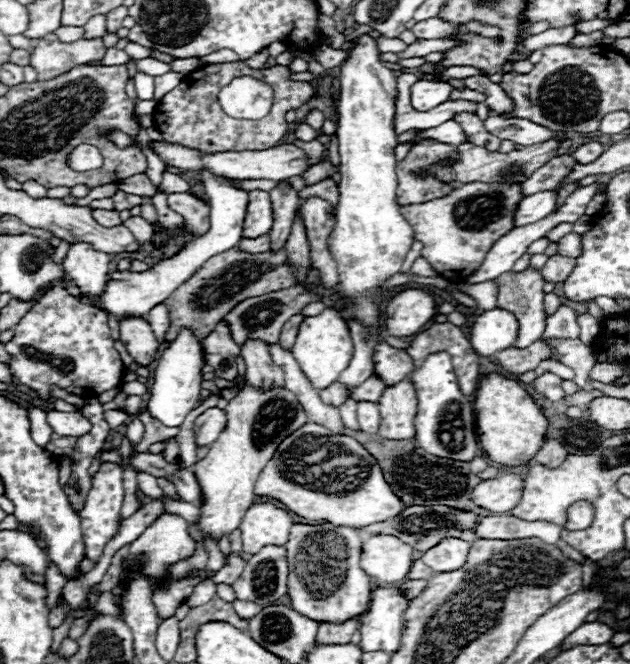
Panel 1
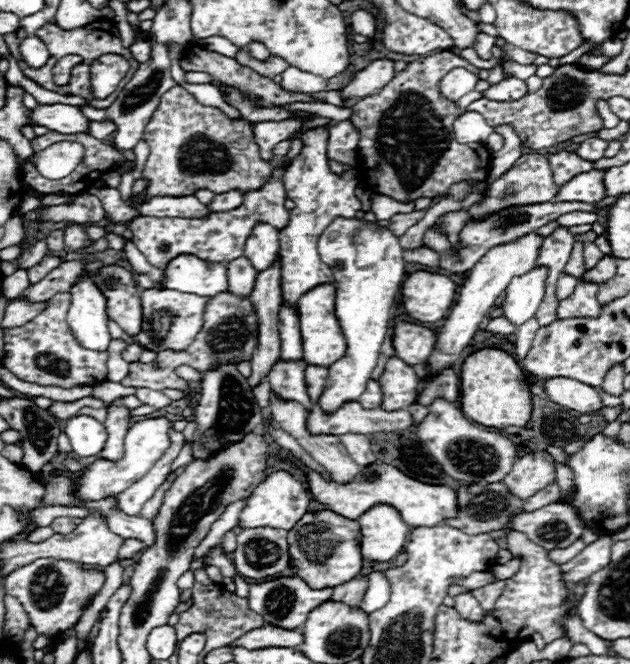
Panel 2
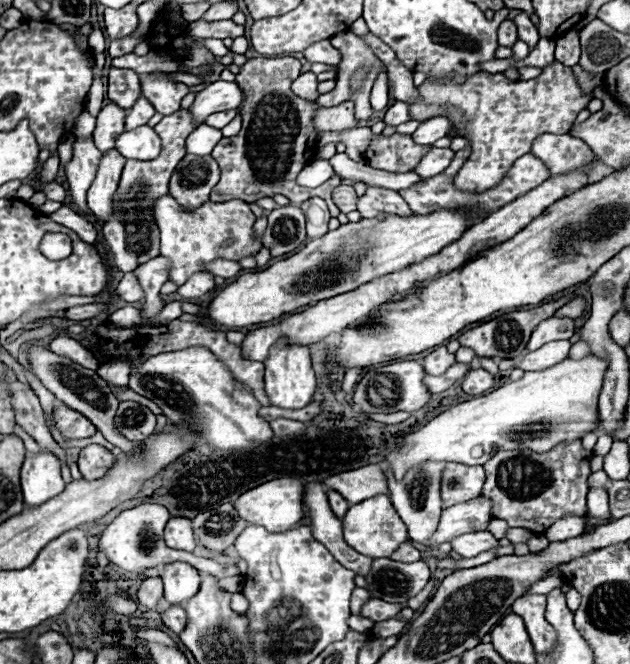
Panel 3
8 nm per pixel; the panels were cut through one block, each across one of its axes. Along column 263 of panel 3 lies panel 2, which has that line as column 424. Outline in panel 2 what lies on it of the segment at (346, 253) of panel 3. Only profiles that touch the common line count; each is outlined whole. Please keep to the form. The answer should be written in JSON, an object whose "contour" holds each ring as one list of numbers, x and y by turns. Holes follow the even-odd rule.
{"contour":[[418,270,402,284,404,312,420,322,436,322,446,316,456,296,456,284,442,274]]}

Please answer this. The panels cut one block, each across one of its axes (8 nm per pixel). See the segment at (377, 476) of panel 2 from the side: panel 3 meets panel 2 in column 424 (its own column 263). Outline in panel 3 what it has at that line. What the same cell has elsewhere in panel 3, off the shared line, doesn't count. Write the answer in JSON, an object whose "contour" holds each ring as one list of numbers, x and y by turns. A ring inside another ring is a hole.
{"contour":[[280,478,264,482,258,488,244,492,234,502,234,506,240,512,240,516,244,516,244,520,248,520,250,524,264,526,268,532,286,532,306,516,302,500,304,500,304,482,296,478]]}

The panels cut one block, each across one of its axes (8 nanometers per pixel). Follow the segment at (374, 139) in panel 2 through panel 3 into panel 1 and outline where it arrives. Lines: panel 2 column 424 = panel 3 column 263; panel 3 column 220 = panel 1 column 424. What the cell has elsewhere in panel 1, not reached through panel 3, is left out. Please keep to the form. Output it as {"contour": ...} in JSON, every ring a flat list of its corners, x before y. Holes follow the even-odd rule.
{"contour":[[422,140,418,144,414,144,410,148,410,152,406,154,404,160,400,160,396,164,396,176,398,176,398,188,396,188,396,200,400,206,408,206,408,204,420,204,420,202,428,202,434,198,442,198,446,194,450,194,454,190,452,184,442,182,440,178,434,176,424,176,422,172,428,170,432,164,436,162,454,162,460,158,460,152,452,146,452,144,442,144,436,140]]}

